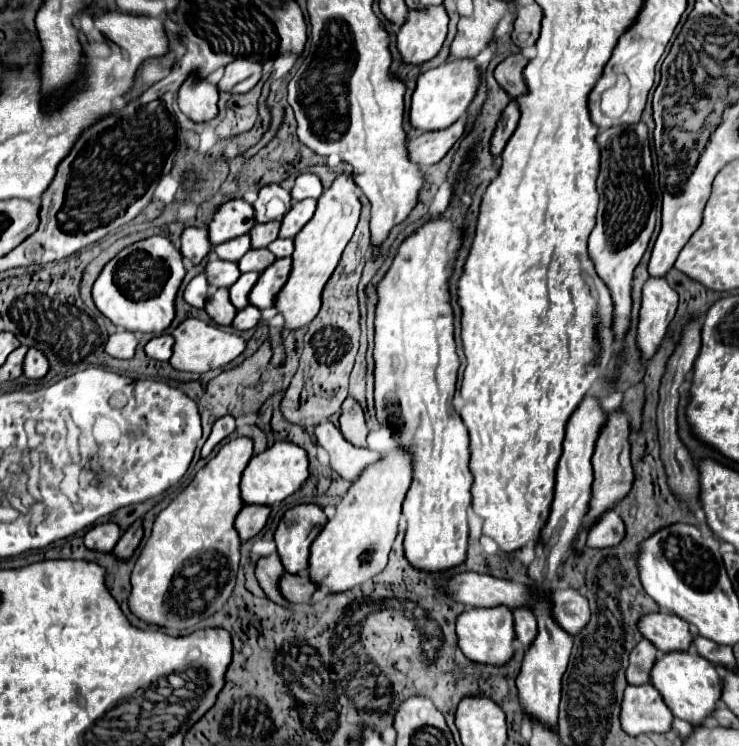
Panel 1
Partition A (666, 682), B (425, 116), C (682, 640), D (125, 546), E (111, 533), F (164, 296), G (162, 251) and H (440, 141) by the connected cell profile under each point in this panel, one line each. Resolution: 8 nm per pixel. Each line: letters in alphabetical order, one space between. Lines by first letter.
A
B
C
D
E
F G
H

